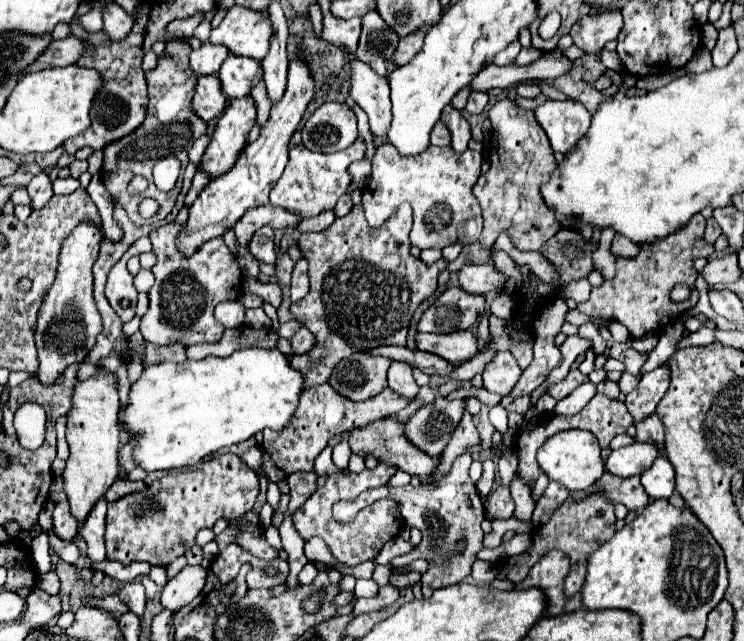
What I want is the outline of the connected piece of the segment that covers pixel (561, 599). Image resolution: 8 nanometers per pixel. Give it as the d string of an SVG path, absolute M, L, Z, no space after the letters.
M551 550L535 564L535 568L531 568L529 576L523 582L519 582L517 588L529 588L529 586L541 588L549 600L545 610L547 616L579 610L583 606L581 602L583 596L577 592L575 596L567 598L563 592L563 584L569 570L571 570L571 560L567 560L567 554Z

